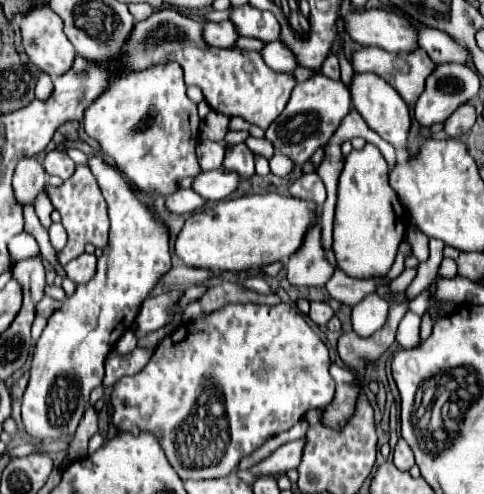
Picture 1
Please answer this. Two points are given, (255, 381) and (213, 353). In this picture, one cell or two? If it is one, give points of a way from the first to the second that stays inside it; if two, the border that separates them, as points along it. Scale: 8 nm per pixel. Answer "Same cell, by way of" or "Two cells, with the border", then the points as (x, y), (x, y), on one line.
Same cell, by way of (242, 381)

